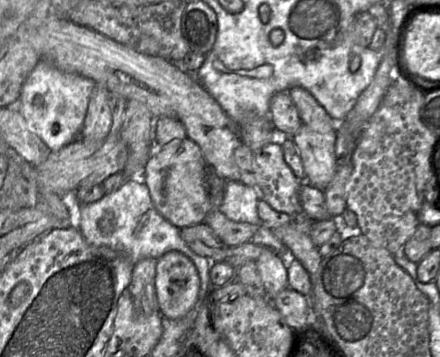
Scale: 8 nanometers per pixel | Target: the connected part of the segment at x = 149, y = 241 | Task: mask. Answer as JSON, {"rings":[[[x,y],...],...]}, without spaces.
{"rings":[[[127,180],[115,192],[105,195],[100,200],[80,204],[80,210],[78,229],[86,242],[93,246],[109,247],[124,255],[133,264],[145,258],[159,259],[170,251],[178,251],[187,256],[196,266],[200,277],[198,299],[190,312],[202,305],[207,289],[211,291],[213,288],[209,276],[212,261],[191,250],[180,236],[181,228],[172,225],[157,211],[145,183]]]}

